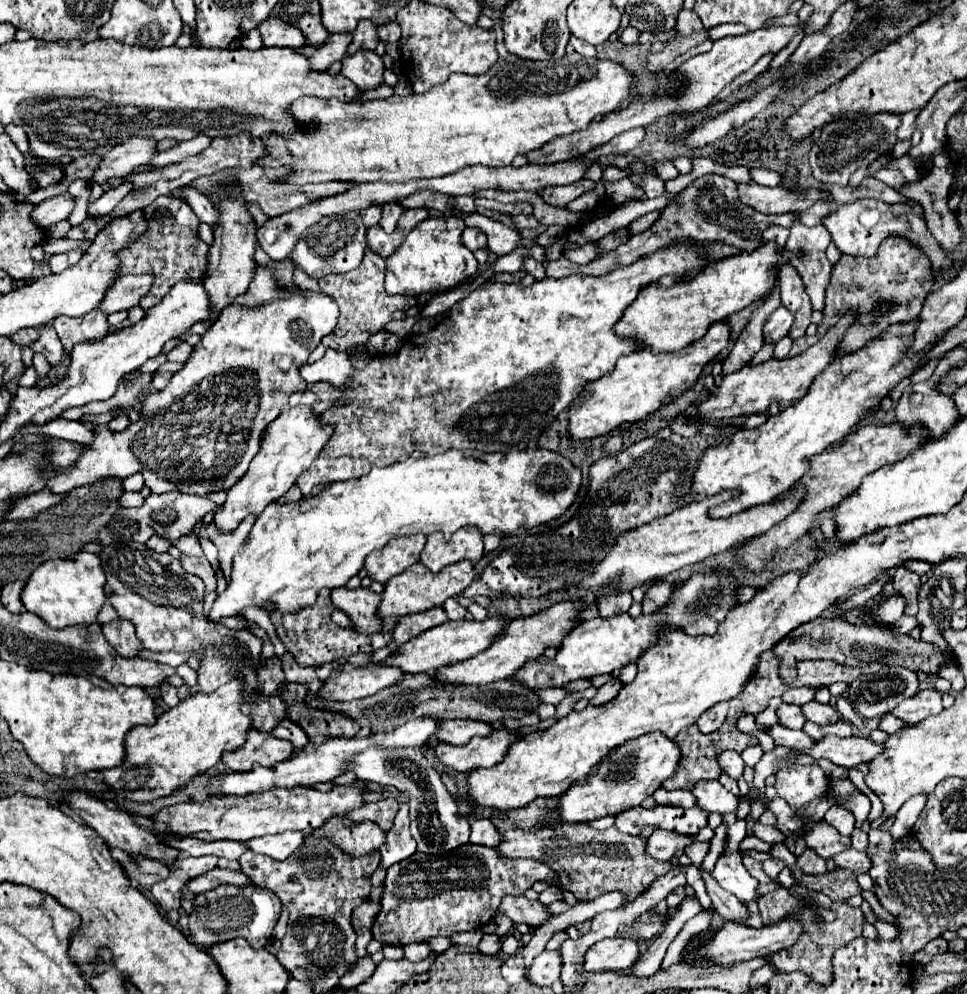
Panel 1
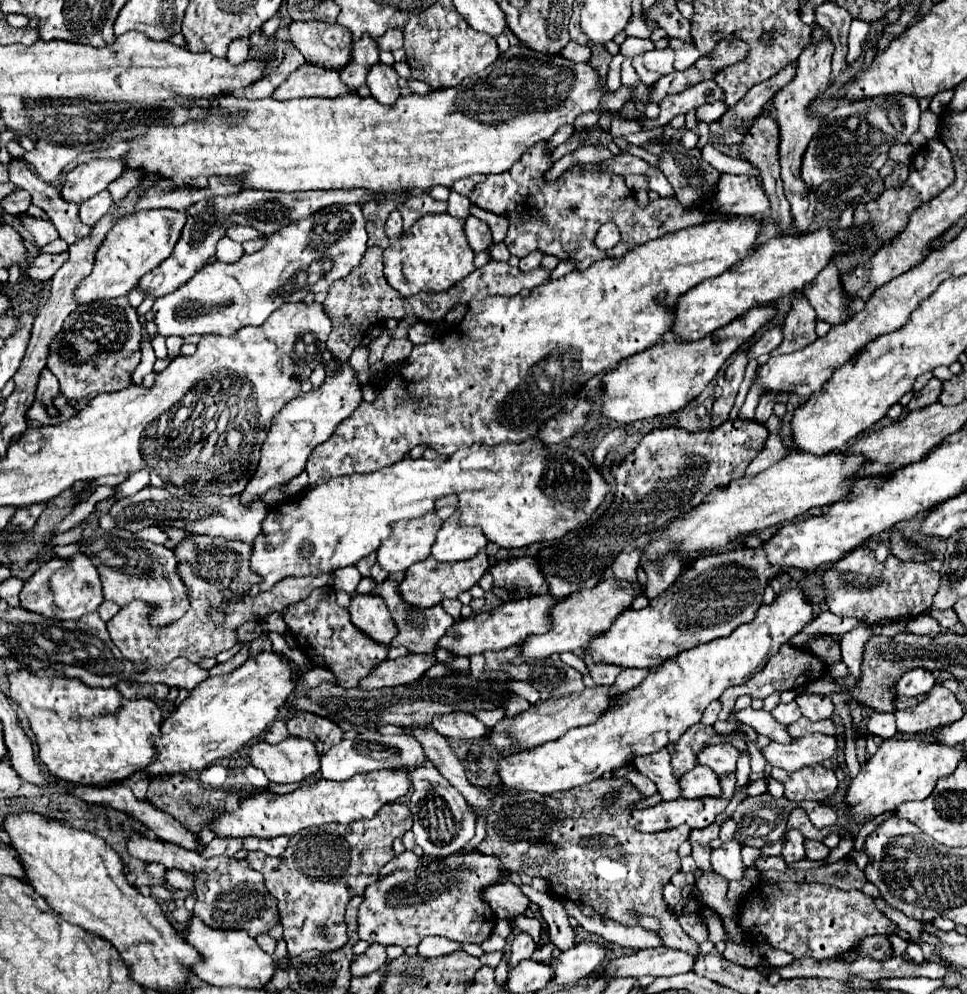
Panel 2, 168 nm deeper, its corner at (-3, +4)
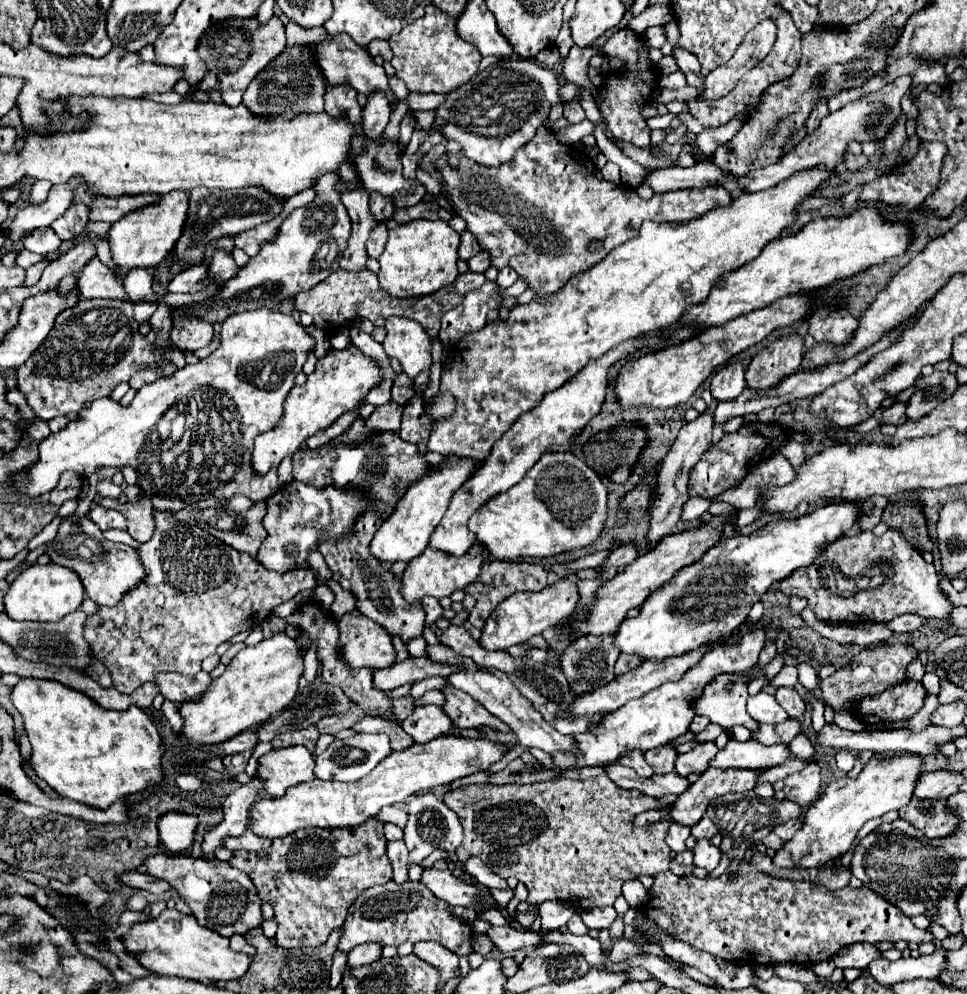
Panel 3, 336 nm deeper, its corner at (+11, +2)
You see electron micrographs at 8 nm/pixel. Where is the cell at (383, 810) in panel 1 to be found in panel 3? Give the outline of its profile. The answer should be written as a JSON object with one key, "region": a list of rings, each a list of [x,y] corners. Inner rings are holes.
{"region":[[[370,819],[360,827],[344,827],[340,831],[298,831],[286,835],[284,839],[274,839],[266,851],[258,853],[234,851],[230,865],[248,873],[258,889],[260,899],[270,901],[270,905],[274,907],[274,915],[278,921],[276,945],[284,949],[324,945],[334,927],[342,927],[348,907],[364,889],[388,883],[392,879],[392,865],[386,857],[386,837],[382,831],[382,823],[376,819]]]}

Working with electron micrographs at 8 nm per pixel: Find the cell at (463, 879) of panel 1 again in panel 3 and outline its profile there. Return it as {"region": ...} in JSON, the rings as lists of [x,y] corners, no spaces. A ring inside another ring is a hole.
{"region":[[[388,881],[384,885],[370,887],[356,899],[356,903],[352,903],[344,923],[344,933],[338,941],[338,951],[348,953],[356,945],[370,941],[380,945],[402,945],[406,941],[436,941],[458,957],[468,957],[474,951],[470,939],[472,929],[464,921],[452,917],[448,911],[448,903],[436,899],[432,891],[428,891],[428,887],[424,887],[420,881],[406,881],[404,885]]]}

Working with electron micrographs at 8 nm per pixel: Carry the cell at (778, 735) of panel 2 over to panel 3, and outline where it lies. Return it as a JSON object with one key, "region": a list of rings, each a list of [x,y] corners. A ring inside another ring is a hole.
{"region":[[[718,675],[718,679],[704,687],[704,695],[692,703],[692,709],[696,715],[708,717],[722,729],[744,725],[750,731],[756,731],[758,723],[748,715],[746,699],[748,691],[744,675]]]}

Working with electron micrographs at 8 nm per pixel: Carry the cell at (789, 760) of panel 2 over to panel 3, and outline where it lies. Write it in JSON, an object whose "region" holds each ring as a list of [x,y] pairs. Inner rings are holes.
{"region":[[[730,739],[728,745],[724,749],[718,751],[716,759],[712,759],[710,767],[718,767],[718,769],[728,769],[728,767],[738,767],[738,769],[768,769],[768,767],[776,767],[782,765],[786,759],[790,757],[790,749],[784,743],[776,743],[776,745],[760,745],[750,741],[734,741]]]}

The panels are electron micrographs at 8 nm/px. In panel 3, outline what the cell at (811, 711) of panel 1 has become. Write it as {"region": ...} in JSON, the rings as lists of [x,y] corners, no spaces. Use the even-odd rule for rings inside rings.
{"region":[[[778,687],[774,697],[790,717],[800,717],[804,713],[806,705],[794,687]]]}

